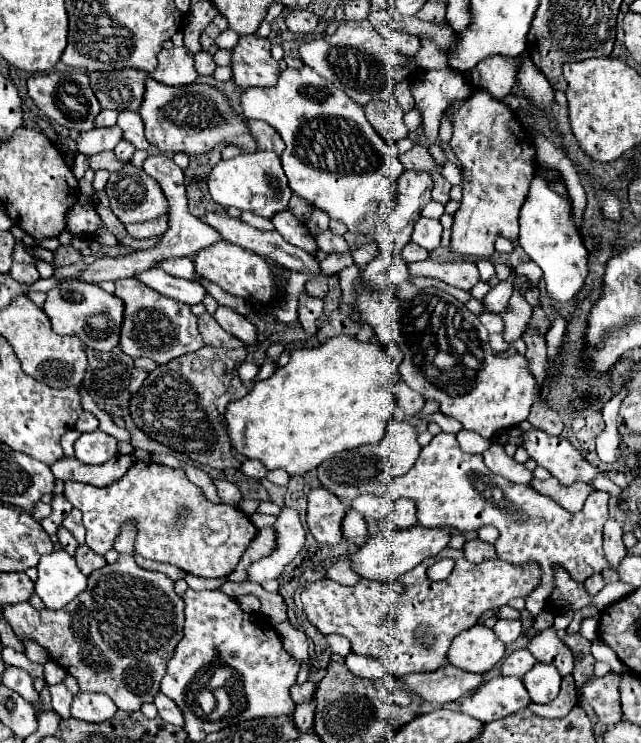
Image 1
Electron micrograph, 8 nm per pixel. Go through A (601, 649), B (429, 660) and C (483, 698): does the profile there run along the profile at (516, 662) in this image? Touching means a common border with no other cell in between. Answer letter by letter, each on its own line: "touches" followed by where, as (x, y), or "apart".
A: apart
B: apart
C: touches (511, 676)

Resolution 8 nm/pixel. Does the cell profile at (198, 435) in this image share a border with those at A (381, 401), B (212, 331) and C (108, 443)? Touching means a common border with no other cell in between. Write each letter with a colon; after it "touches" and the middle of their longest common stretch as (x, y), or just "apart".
A: touches (226, 417)
B: touches (224, 346)
C: apart

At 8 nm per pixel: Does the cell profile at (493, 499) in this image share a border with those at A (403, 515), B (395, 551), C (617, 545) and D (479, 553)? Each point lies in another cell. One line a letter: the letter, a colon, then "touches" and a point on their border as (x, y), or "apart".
A: touches (414, 504)
B: touches (434, 527)
C: touches (602, 545)
D: touches (495, 550)

